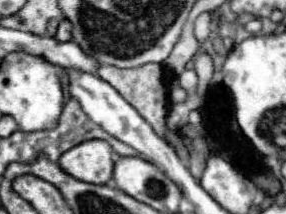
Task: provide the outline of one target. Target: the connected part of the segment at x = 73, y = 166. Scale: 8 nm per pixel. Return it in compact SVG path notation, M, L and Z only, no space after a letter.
M88 140L64 152L58 164L64 172L82 182L108 184L108 180L112 180L112 170L114 170L112 154L114 150L108 142Z

